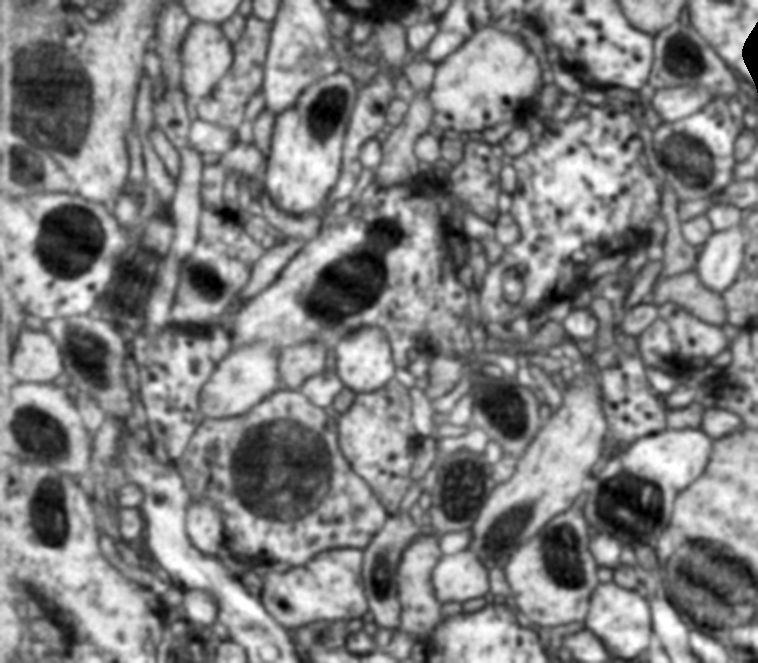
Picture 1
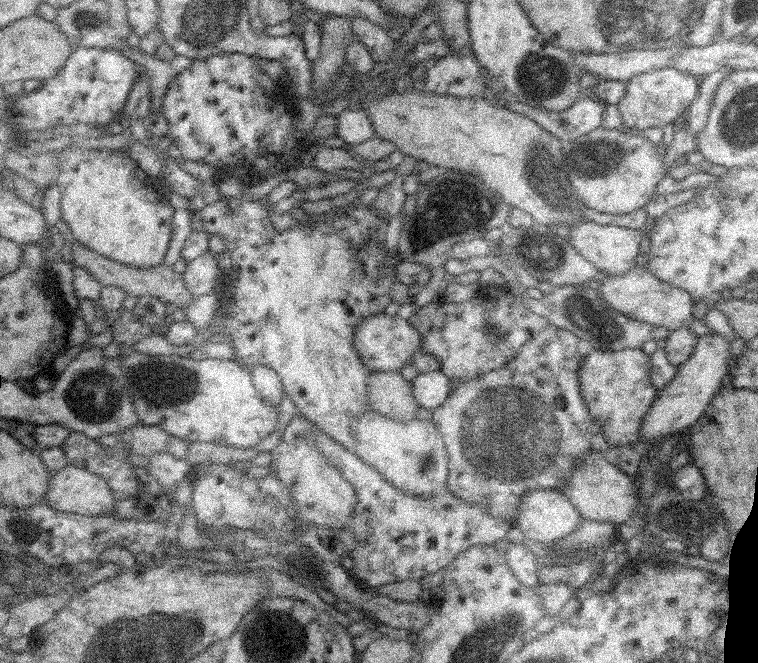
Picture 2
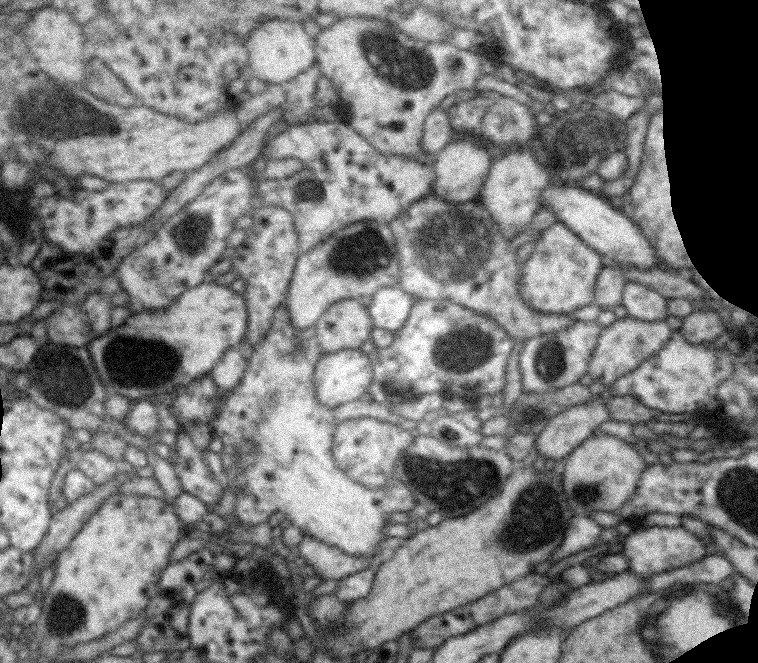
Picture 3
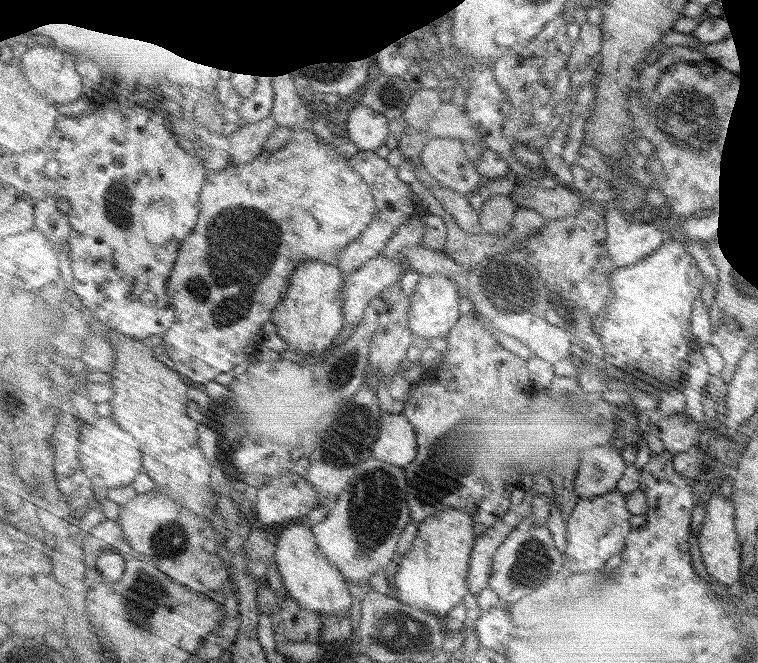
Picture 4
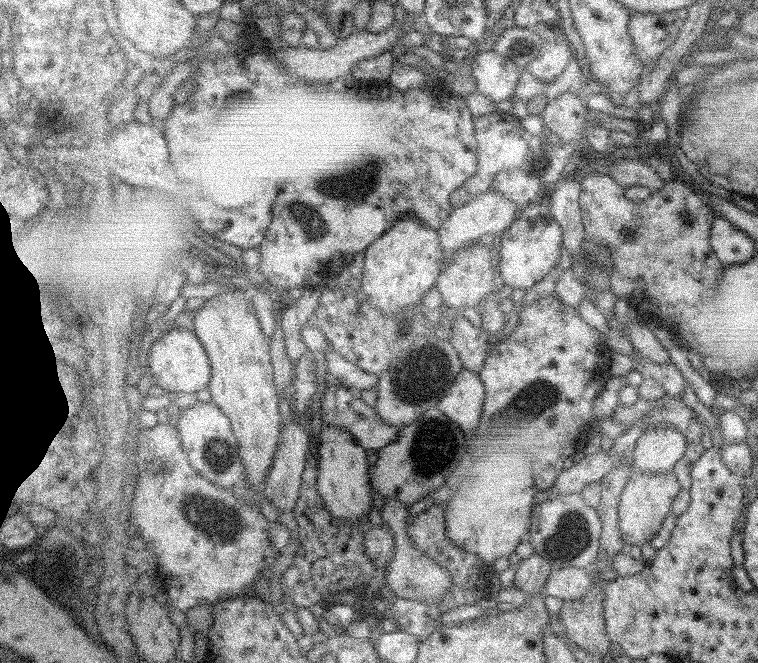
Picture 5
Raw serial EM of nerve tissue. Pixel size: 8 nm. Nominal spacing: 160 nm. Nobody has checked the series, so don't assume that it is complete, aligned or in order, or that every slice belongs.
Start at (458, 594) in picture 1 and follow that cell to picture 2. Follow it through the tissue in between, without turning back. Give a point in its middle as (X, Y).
(613, 248)

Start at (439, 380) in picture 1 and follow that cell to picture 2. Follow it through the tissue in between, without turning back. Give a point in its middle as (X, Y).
(457, 205)

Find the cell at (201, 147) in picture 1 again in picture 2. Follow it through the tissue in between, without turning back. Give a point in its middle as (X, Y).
(170, 471)

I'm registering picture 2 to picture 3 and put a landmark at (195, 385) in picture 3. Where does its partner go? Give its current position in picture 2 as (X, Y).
(227, 354)

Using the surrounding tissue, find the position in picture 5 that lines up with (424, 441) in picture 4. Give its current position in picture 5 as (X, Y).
(486, 397)

